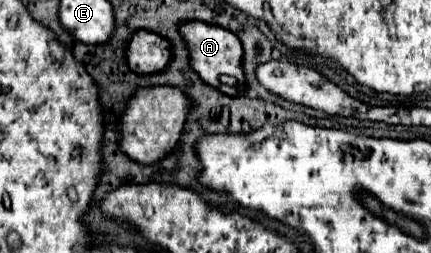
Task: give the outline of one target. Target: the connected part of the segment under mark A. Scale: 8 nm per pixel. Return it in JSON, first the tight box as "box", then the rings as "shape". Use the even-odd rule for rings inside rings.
{"box":[178,21,244,95],"shape":[[[182,21],[178,25],[180,35],[186,41],[188,47],[188,65],[194,73],[200,75],[200,79],[204,83],[208,83],[210,87],[226,93],[226,95],[236,95],[238,91],[244,89],[244,75],[242,75],[242,43],[240,39],[220,27],[220,25],[210,25],[204,21]]]}

